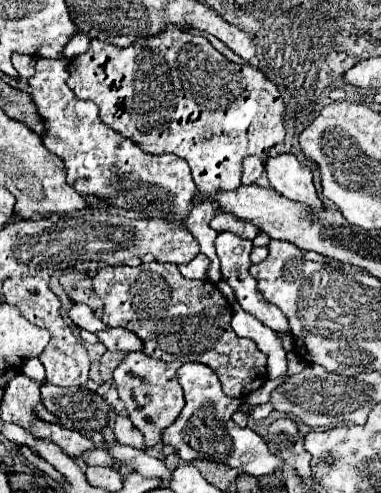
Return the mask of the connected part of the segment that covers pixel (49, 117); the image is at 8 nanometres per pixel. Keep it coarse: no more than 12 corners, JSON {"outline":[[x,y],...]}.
{"outline":[[65,59],[27,81],[67,183],[119,211],[183,223],[187,161],[147,155],[67,87]]}

